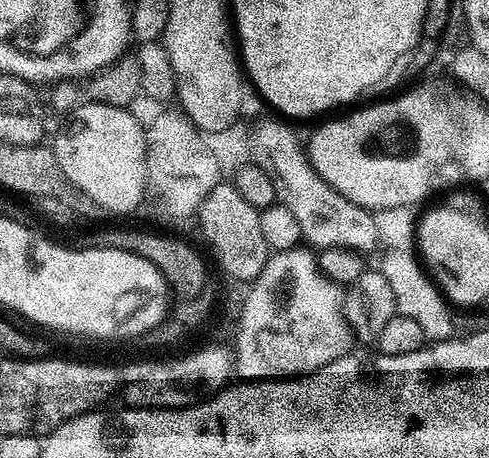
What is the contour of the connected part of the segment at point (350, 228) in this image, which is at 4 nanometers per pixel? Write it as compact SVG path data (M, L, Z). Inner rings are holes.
M277 130L277 170L273 176L277 180L274 188L276 201L290 209L299 223L302 239L314 249L340 248L355 254L361 254L375 240L374 218L372 211L352 204L341 194L335 192L329 184L315 173L304 149L300 148L298 137L289 138L285 132Z

